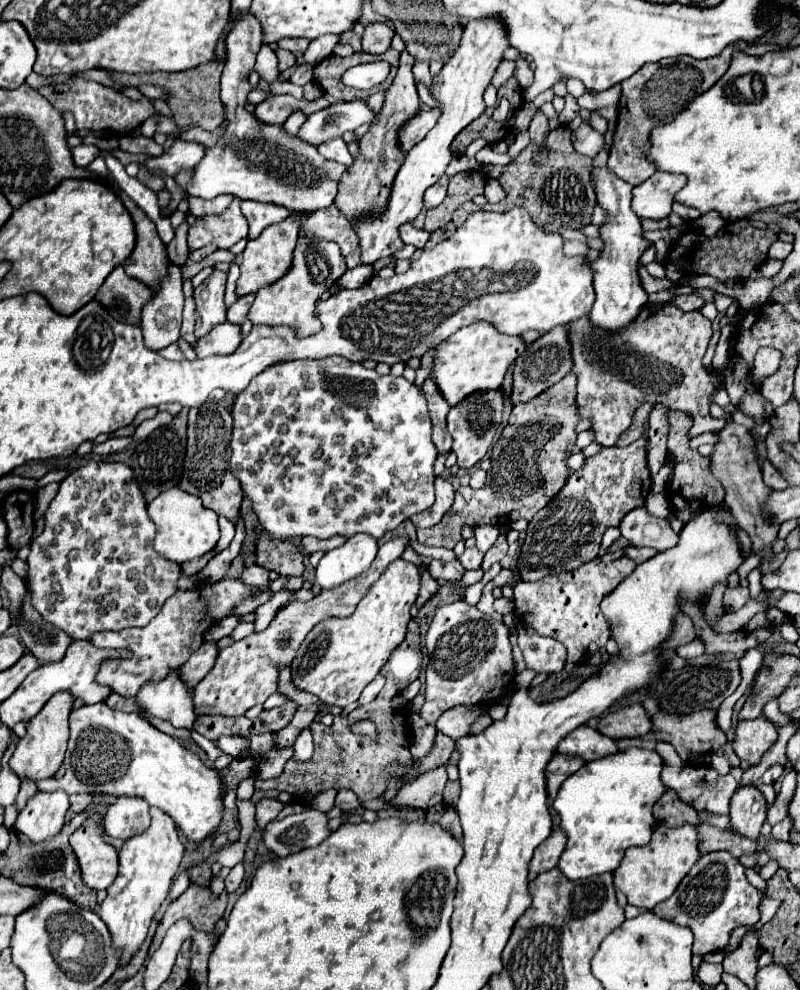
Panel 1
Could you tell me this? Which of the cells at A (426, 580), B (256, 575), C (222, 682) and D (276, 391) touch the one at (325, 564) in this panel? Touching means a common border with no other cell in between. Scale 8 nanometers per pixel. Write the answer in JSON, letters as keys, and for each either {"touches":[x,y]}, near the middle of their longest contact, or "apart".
{"A":"apart","B":"apart","C":{"touches":[356,575]},"D":{"touches":[363,532]}}

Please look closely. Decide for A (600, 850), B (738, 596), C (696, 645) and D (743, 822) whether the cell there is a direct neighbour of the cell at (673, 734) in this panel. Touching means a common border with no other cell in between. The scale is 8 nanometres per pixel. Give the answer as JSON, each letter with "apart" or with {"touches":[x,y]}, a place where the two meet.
{"A":{"touches":[638,746]},"B":"apart","C":"apart","D":"apart"}

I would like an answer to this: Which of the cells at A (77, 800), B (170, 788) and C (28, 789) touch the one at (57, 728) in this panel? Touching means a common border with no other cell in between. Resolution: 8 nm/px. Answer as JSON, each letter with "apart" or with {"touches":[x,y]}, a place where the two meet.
{"A":"apart","B":{"touches":[68,735]},"C":{"touches":[28,777]}}

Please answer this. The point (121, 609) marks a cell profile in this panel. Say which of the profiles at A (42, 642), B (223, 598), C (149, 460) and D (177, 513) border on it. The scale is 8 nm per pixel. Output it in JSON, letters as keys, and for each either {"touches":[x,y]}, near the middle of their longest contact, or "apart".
{"A":{"touches":[46,618]},"B":{"touches":[134,626]},"C":{"touches":[132,476]},"D":{"touches":[154,537]}}

